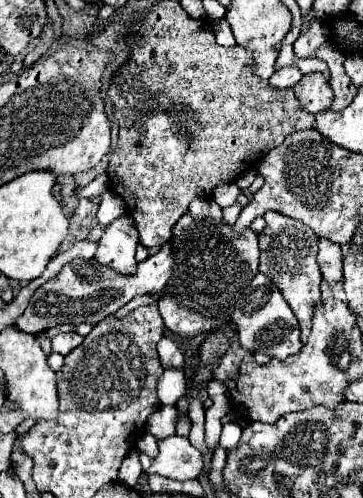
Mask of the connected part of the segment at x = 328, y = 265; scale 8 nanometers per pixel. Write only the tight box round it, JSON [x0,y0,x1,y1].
[317,239,343,285]

